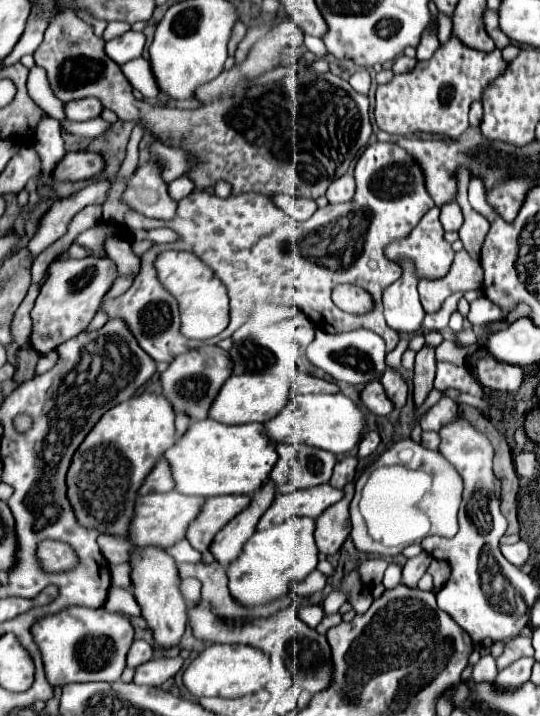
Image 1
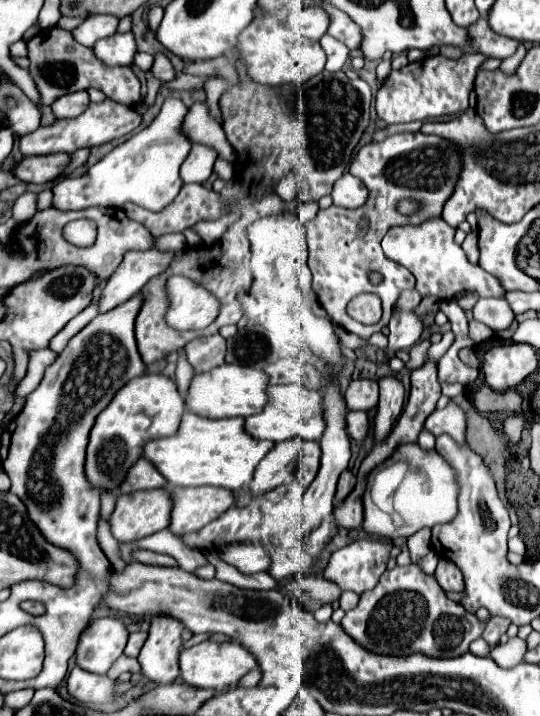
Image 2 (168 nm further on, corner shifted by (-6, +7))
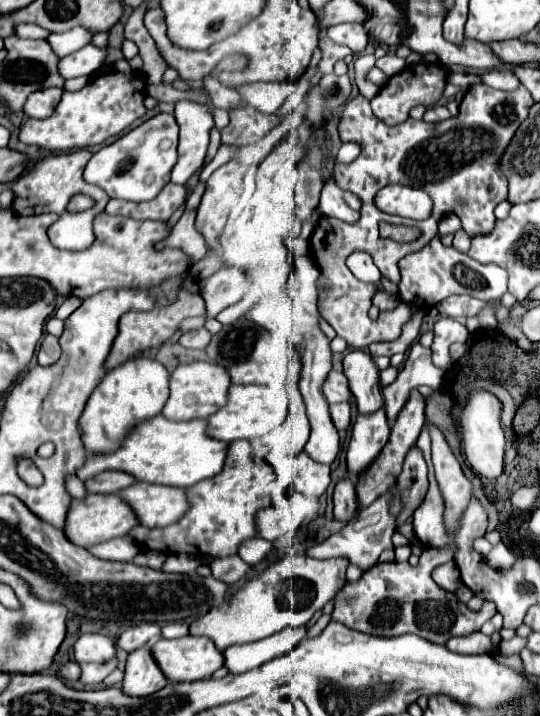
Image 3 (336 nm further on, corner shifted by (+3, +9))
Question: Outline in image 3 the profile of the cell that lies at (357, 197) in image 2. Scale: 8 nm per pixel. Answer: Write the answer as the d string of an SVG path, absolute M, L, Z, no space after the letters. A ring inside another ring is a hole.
M327 179L323 191L321 191L321 201L319 201L319 209L323 211L323 215L347 221L347 223L355 223L359 219L361 213L361 205L363 201L359 201L359 197L355 197L355 193L341 189L335 179Z

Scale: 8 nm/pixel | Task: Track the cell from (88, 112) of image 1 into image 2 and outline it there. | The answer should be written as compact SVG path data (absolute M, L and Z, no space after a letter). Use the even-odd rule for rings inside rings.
M76 91L76 93L68 93L62 95L60 99L56 99L52 103L52 113L56 119L68 119L68 117L76 117L84 111L84 107L88 107L90 99L86 91Z

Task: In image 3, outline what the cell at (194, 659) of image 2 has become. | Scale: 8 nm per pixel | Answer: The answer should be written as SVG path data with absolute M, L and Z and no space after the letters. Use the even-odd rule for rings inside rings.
M185 635L179 639L159 639L151 651L171 683L209 679L225 663L223 653L215 649L209 637Z

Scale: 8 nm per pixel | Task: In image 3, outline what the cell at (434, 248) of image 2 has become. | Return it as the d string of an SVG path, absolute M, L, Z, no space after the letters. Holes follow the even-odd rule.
M435 235L423 249L403 257L399 261L399 269L399 297L401 301L417 307L433 307L449 295L471 295L481 301L493 301L507 291L507 271L493 263L477 263L469 255L459 253L455 247L445 247L439 235Z

